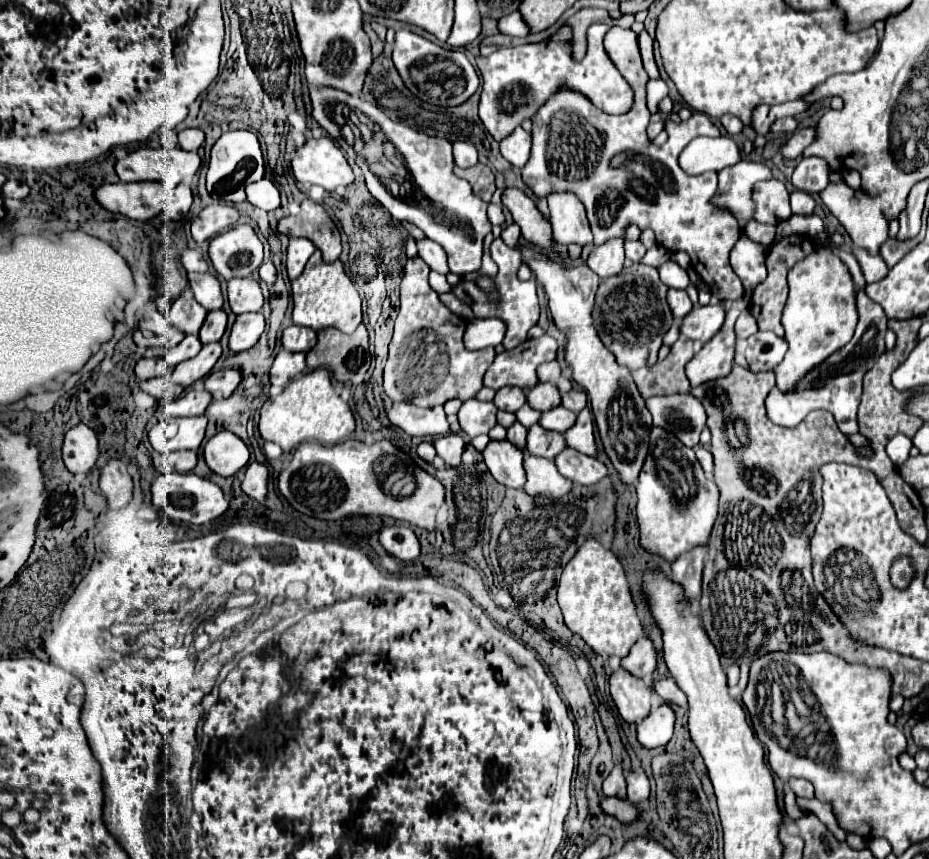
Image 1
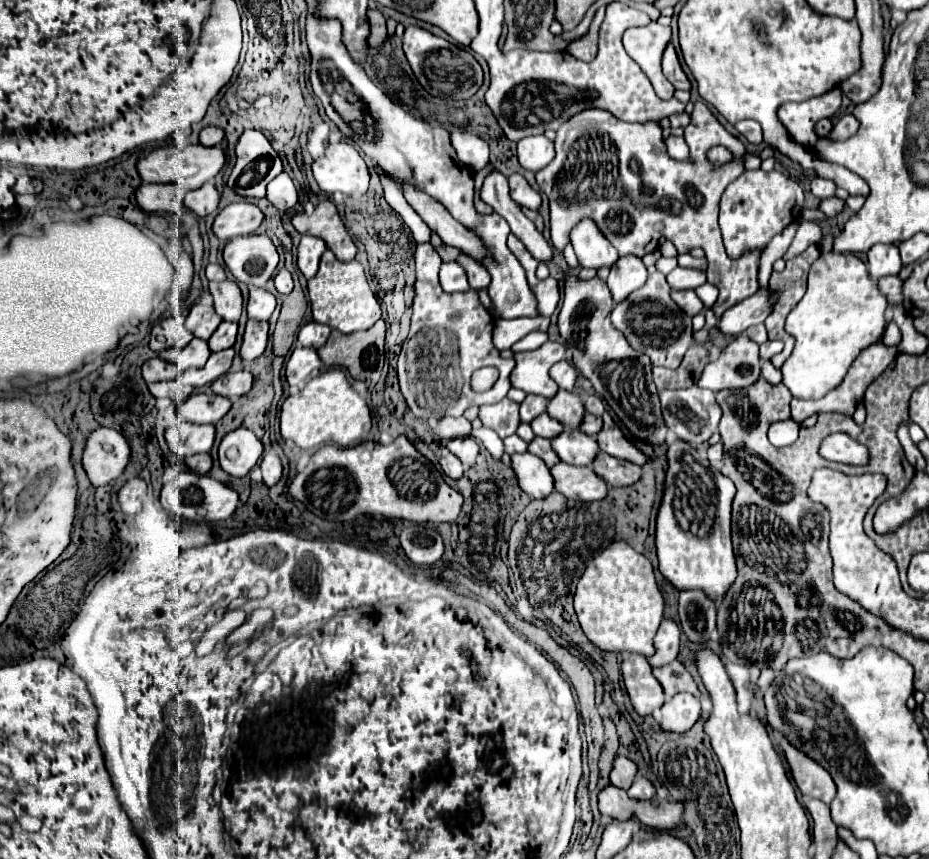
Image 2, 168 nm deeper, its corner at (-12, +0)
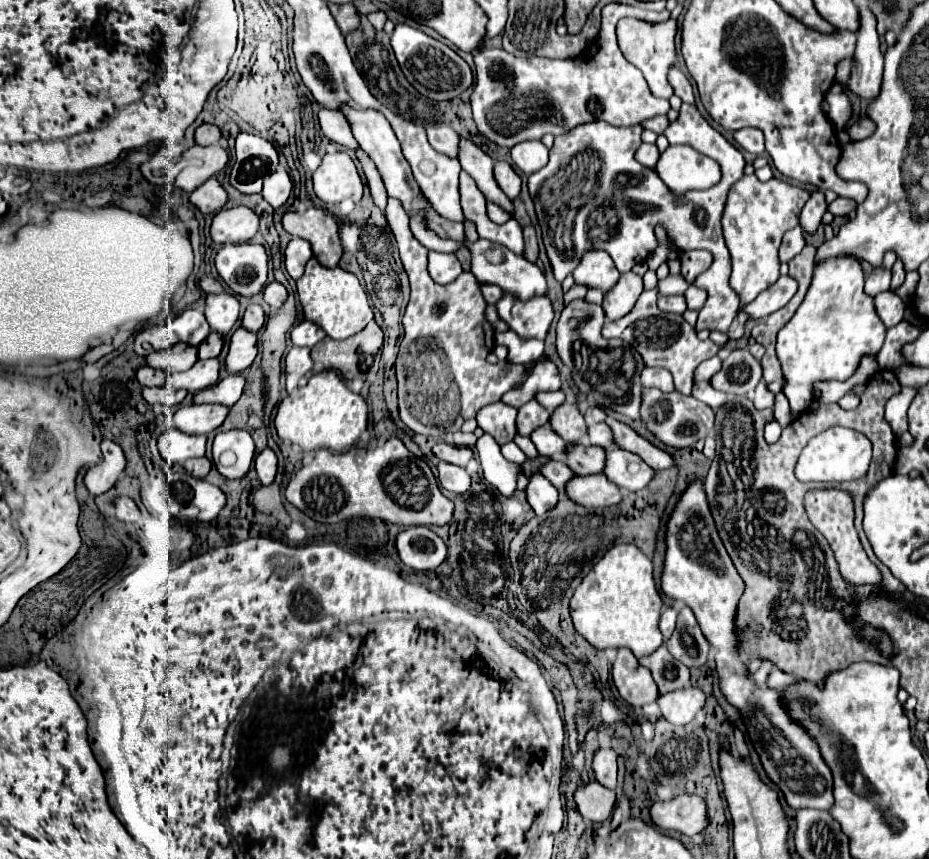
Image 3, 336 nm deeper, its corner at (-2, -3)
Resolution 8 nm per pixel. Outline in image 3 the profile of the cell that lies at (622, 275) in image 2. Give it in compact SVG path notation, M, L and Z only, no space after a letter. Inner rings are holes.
M632 271L620 275L620 279L616 281L616 287L606 291L604 301L602 301L602 309L608 317L608 321L620 319L620 315L626 315L634 307L642 289L644 287L642 287L640 275L636 275Z

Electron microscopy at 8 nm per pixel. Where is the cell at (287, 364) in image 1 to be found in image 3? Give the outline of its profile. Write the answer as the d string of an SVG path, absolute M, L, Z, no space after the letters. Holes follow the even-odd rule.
M292 347L284 361L284 373L286 373L286 389L294 389L298 379L304 377L308 371L312 371L312 359L308 347Z

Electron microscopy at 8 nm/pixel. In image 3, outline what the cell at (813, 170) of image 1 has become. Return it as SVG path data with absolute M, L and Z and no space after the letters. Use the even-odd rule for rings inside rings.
M816 189L810 191L810 199L802 209L800 215L800 227L808 233L814 233L822 221L822 215L826 213L826 201L824 201L824 191Z

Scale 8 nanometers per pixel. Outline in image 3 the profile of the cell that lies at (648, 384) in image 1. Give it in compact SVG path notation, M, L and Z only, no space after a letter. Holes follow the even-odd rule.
M646 367L642 371L642 385L644 387L656 387L664 393L670 393L674 389L674 383L672 383L672 375L660 367Z

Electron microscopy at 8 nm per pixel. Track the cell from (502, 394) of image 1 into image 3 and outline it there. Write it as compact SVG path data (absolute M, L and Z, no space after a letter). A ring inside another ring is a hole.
M528 401L526 405L522 405L518 409L518 417L516 417L516 427L520 435L530 435L538 425L548 423L548 411L544 407L540 407L540 403L536 401Z

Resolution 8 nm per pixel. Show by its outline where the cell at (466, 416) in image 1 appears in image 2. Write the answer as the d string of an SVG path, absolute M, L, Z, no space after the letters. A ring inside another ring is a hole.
M504 398L496 404L490 404L490 406L482 406L480 408L480 420L484 426L498 432L500 438L508 438L516 432L518 424L520 424L518 406L520 404L516 404L508 398Z

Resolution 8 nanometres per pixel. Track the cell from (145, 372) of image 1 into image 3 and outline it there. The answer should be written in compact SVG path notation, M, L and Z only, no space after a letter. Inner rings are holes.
M148 365L140 367L136 371L136 379L140 385L144 387L152 387L152 385L164 385L168 381L168 373L166 371L160 371L160 369L152 369Z

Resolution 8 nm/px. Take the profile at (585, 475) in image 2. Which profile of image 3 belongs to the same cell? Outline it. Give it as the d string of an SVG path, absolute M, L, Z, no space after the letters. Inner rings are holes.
M602 473L596 475L574 475L566 483L566 497L582 507L610 507L620 503L620 489L610 483Z

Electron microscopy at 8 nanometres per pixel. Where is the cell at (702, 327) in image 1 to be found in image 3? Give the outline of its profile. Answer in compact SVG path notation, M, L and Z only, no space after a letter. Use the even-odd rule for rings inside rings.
M778 277L778 281L772 283L766 291L762 291L754 301L742 305L740 311L744 311L752 321L760 321L784 307L792 299L796 289L798 287L792 277Z

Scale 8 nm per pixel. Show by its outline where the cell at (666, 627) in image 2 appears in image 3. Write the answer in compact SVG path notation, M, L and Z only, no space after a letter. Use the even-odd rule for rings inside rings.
M666 607L666 609L662 611L660 631L662 631L664 643L672 637L672 631L674 631L674 625L676 625L676 615L678 615L678 609L676 609L676 607Z

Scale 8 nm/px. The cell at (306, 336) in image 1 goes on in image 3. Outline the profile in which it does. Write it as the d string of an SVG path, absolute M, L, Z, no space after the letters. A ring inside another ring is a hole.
M302 321L290 331L290 339L296 347L314 347L324 337L326 333L312 321Z

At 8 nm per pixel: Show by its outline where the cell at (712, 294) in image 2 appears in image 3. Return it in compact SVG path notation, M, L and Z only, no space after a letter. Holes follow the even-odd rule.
M690 285L690 287L686 289L684 297L686 297L688 309L696 309L696 311L700 311L702 305L706 303L706 291L700 289L700 287L696 287L696 285Z

